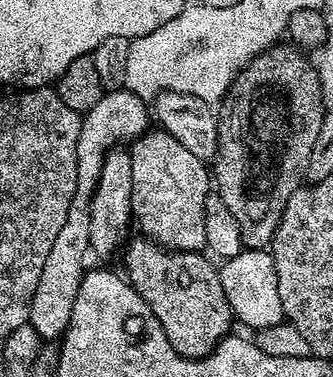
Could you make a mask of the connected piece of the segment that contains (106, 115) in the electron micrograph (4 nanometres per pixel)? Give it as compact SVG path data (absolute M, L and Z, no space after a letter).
M124 88L108 89L89 108L81 118L81 132L77 136L77 188L73 200L69 204L69 216L65 224L61 224L61 232L53 240L53 248L49 248L49 257L41 267L41 280L37 284L37 292L33 292L33 300L29 308L28 323L44 340L62 339L67 331L69 316L73 316L73 300L77 300L79 281L83 279L85 265L83 257L88 257L91 241L89 240L89 214L91 197L99 179L105 156L116 149L117 143L130 144L149 130L149 106L144 99Z

